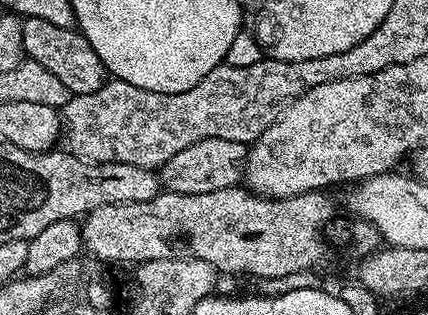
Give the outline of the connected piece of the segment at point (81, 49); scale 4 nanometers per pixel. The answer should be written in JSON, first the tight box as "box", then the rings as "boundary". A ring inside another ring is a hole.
{"box":[22,17,108,96],"boundary":[[[40,17],[22,19],[26,59],[36,65],[44,65],[48,73],[54,74],[64,85],[68,85],[71,96],[96,93],[108,82],[104,61],[96,57],[96,49],[88,45],[82,32],[74,27],[52,25],[52,21],[40,21]]]}

